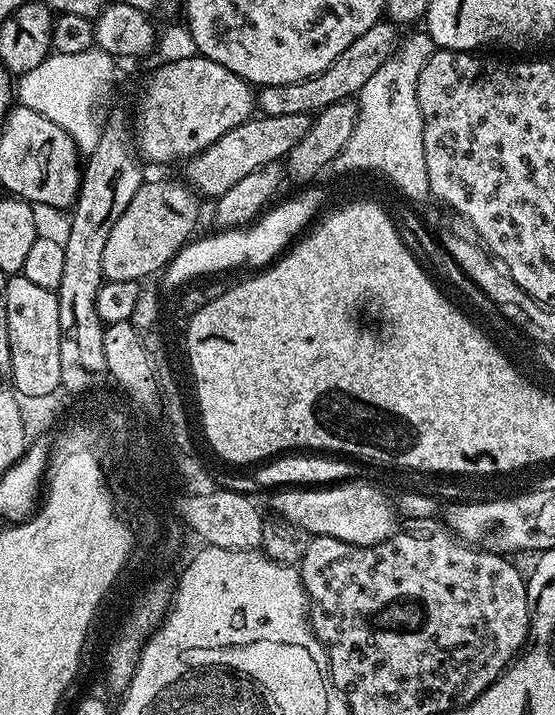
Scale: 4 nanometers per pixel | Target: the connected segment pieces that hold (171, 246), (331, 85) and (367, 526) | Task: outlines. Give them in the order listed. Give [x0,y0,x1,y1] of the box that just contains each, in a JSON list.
[[102,178,201,282],[259,22,398,116],[270,480,397,545]]

